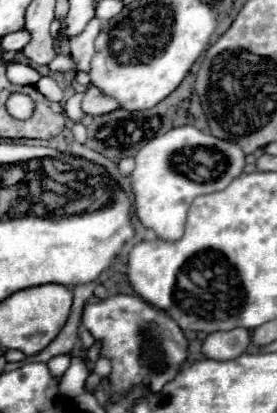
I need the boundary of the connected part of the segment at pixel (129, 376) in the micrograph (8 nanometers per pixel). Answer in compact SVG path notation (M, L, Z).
M115 295L115 297L109 297L105 301L89 301L89 303L85 303L83 315L81 315L81 325L97 341L103 341L101 355L109 357L111 363L113 363L113 369L111 369L113 397L119 395L119 393L129 391L133 385L139 385L143 379L149 379L149 387L151 387L153 393L161 391L161 387L165 383L169 383L179 373L181 363L187 357L187 339L185 339L183 331L177 327L177 323L165 311L155 309L153 305L145 303L137 295Z

